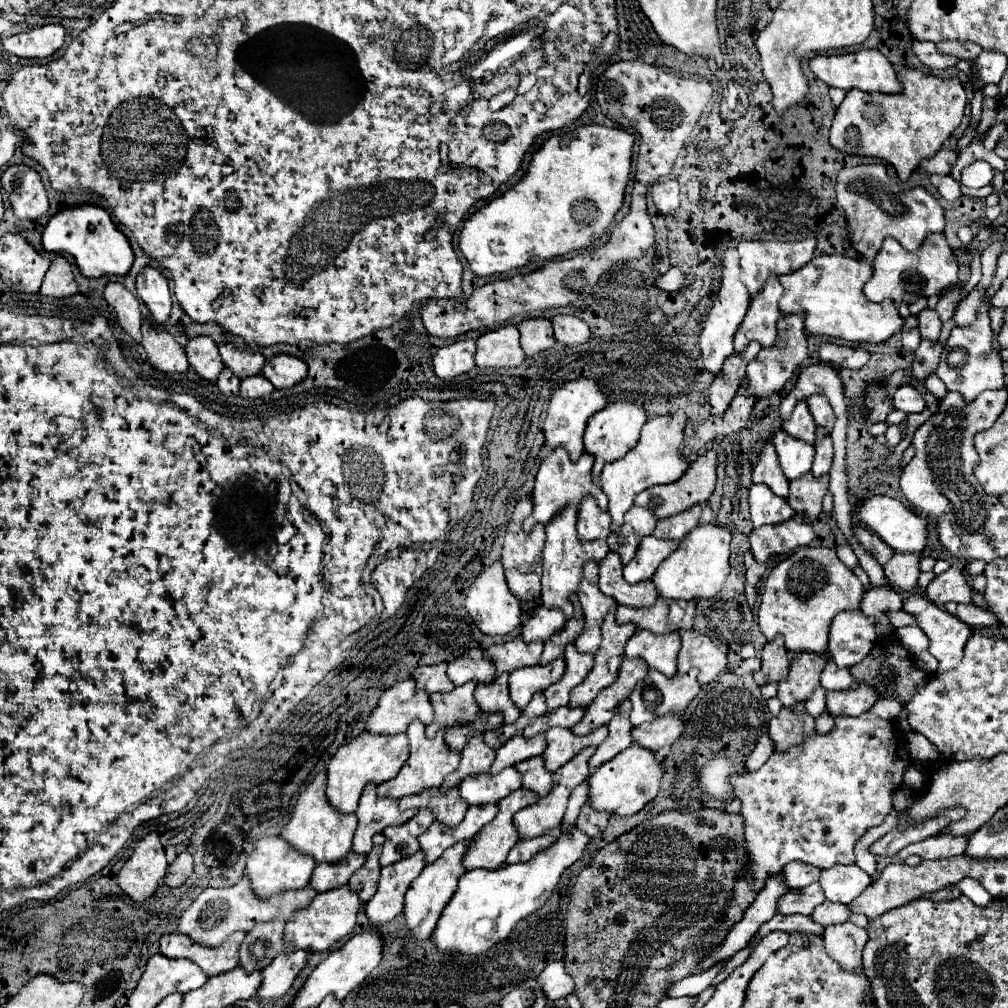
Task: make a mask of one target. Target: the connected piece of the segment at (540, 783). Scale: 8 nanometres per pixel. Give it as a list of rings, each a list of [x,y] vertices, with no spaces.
[[[542,756],[528,758],[520,764],[514,766],[522,774],[522,788],[528,788],[534,792],[536,800],[542,800],[550,792],[550,782],[552,774],[544,770],[544,760]]]

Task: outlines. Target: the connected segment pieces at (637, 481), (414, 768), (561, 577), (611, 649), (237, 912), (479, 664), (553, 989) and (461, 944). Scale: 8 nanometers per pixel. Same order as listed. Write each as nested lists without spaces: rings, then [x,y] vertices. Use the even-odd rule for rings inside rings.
[[[684,412],[668,414],[668,416],[658,416],[650,418],[640,434],[640,440],[636,448],[632,448],[626,456],[622,456],[616,462],[610,462],[604,466],[602,476],[600,476],[600,486],[604,494],[608,496],[608,514],[612,516],[612,532],[620,530],[620,524],[624,520],[624,514],[630,510],[634,504],[636,494],[642,490],[654,486],[654,484],[670,484],[676,482],[688,468],[688,460],[680,454],[682,446],[682,430],[686,424]]]
[[[412,722],[406,730],[408,742],[410,742],[410,758],[406,760],[406,764],[402,766],[402,770],[388,782],[378,786],[378,796],[380,798],[402,798],[402,796],[410,796],[416,792],[424,792],[424,790],[432,790],[432,788],[440,788],[444,778],[448,774],[452,774],[458,768],[460,762],[460,754],[452,752],[446,744],[444,744],[444,732],[438,732],[434,738],[426,738],[424,734],[424,724],[422,722]]]
[[[568,506],[560,516],[556,516],[548,526],[545,526],[546,540],[544,546],[544,572],[542,572],[542,604],[546,608],[560,608],[566,618],[574,616],[574,606],[570,596],[578,592],[582,570],[586,562],[600,562],[610,552],[604,540],[594,540],[580,544],[576,536],[576,508]]]
[[[614,608],[602,624],[602,644],[594,656],[594,668],[588,678],[570,692],[570,708],[586,708],[596,694],[616,682],[618,670],[624,660],[624,646],[636,632],[634,624],[616,624]]]
[[[242,878],[234,886],[228,886],[228,888],[206,888],[192,902],[192,906],[182,914],[182,918],[178,920],[176,932],[184,932],[184,934],[192,936],[192,940],[196,940],[198,944],[204,944],[204,946],[220,946],[230,934],[234,934],[238,930],[250,932],[256,924],[274,920],[276,916],[284,916],[284,920],[290,920],[300,908],[308,908],[308,904],[312,902],[314,896],[316,896],[316,892],[310,886],[306,886],[302,890],[282,892],[268,900],[258,900],[250,890],[248,880]]]
[[[472,650],[448,664],[448,678],[454,686],[462,686],[470,680],[490,684],[494,680],[494,664],[482,656],[482,650]]]
[[[550,962],[542,970],[542,974],[538,976],[538,980],[540,980],[540,986],[544,988],[544,996],[548,1000],[560,1000],[560,998],[564,998],[564,996],[568,996],[568,994],[574,992],[574,988],[572,988],[574,982],[566,974],[562,962]]]
[[[574,828],[570,836],[562,834],[552,848],[540,852],[536,858],[532,858],[532,862],[512,864],[498,870],[468,870],[460,878],[458,890],[446,904],[432,934],[436,950],[478,956],[488,952],[488,948],[496,946],[500,940],[506,940],[520,920],[546,904],[562,872],[582,856],[586,844],[588,836]]]

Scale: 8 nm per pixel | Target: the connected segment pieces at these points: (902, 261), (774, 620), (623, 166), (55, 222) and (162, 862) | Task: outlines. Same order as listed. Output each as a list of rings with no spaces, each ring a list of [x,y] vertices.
[[[930,234],[924,244],[916,252],[904,250],[898,240],[886,238],[878,256],[874,258],[874,276],[864,286],[864,294],[872,302],[882,302],[886,298],[894,300],[896,304],[912,304],[918,298],[926,298],[932,294],[942,294],[956,286],[958,282],[958,260],[954,250],[948,246],[944,234]]]
[[[800,548],[770,572],[760,602],[758,624],[766,640],[774,640],[776,634],[782,634],[786,650],[790,652],[816,652],[826,656],[830,654],[828,630],[834,616],[858,610],[864,592],[856,574],[840,562],[834,548]]]
[[[598,124],[580,126],[564,132],[562,136],[552,136],[550,140],[546,140],[540,150],[532,154],[526,176],[506,194],[494,198],[482,210],[470,216],[464,224],[458,248],[468,260],[472,272],[482,278],[504,274],[530,262],[544,262],[580,248],[588,248],[596,240],[600,240],[600,236],[608,230],[608,226],[614,222],[616,212],[624,204],[624,192],[630,180],[632,148],[634,134]]]
[[[78,206],[58,212],[50,218],[42,234],[42,244],[46,252],[66,252],[74,256],[80,274],[86,278],[100,278],[110,274],[126,276],[134,262],[128,238],[114,226],[110,214],[100,206]]]
[[[150,832],[118,872],[118,884],[132,900],[144,902],[158,890],[166,868],[168,862],[160,836],[158,832]]]

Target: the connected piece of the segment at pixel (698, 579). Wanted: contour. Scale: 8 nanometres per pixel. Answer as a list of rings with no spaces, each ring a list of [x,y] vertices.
[[[704,524],[694,528],[680,542],[678,550],[660,564],[660,568],[652,576],[652,582],[660,598],[668,598],[668,600],[714,598],[720,592],[730,572],[728,558],[730,558],[730,532],[714,524]]]

